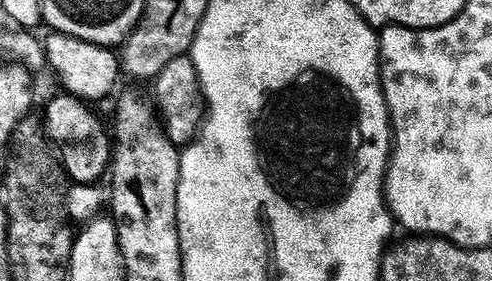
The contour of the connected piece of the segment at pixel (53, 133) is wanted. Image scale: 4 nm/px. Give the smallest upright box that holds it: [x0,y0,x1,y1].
[43,92,111,182]

